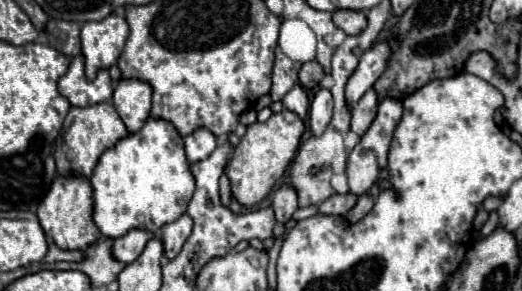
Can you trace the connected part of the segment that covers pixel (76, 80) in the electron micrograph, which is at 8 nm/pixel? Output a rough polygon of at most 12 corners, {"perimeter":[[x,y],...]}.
{"perimeter":[[84,56],[72,58],[58,90],[72,106],[112,98],[108,70],[84,76]]}

